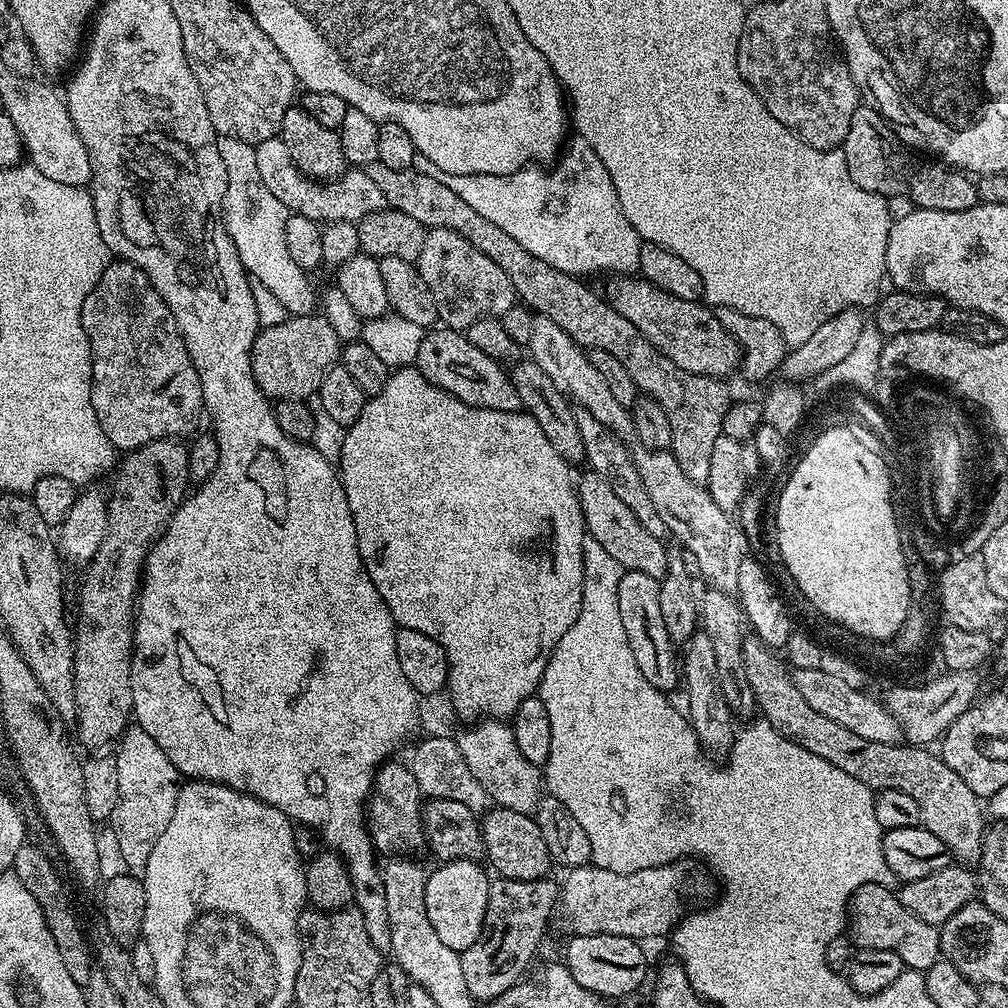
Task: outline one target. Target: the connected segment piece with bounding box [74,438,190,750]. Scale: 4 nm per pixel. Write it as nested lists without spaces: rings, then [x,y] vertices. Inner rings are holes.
[[[169,438],[167,440],[155,440],[141,448],[131,449],[125,456],[128,457],[126,457],[125,460],[123,457],[123,459],[119,461],[118,467],[111,477],[111,479],[113,478],[112,496],[110,492],[110,495],[107,497],[108,521],[106,522],[106,534],[102,537],[102,546],[98,546],[94,558],[83,569],[84,581],[80,584],[80,617],[74,620],[74,694],[76,695],[76,718],[74,727],[76,727],[77,734],[80,735],[81,742],[84,743],[86,747],[92,748],[88,750],[100,750],[103,749],[100,748],[103,744],[110,743],[109,745],[111,745],[113,742],[119,741],[120,737],[124,735],[124,729],[129,727],[130,721],[133,719],[132,629],[136,622],[136,602],[140,595],[140,582],[144,574],[144,560],[148,556],[148,551],[152,549],[152,545],[155,544],[156,541],[163,536],[164,531],[168,529],[168,523],[171,522],[172,516],[175,514],[177,508],[184,503],[186,493],[190,488],[190,481],[188,479],[188,444],[181,442],[179,439]]]

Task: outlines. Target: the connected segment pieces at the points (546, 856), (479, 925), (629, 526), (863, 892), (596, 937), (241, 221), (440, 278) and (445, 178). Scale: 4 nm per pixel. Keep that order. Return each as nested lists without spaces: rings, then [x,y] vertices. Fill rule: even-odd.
[[[499,806],[489,809],[481,819],[485,857],[489,867],[497,871],[503,879],[534,881],[545,879],[552,867],[552,859],[535,817],[522,811],[510,810]]]
[[[446,860],[436,867],[440,868],[429,871],[426,876],[426,915],[438,938],[442,938],[442,943],[450,946],[450,950],[461,953],[478,942],[478,934],[482,934],[484,929],[490,876],[484,873],[485,865],[474,860]]]
[[[591,470],[585,473],[576,484],[576,494],[580,498],[587,535],[593,536],[627,571],[650,574],[650,578],[663,580],[668,565],[665,541],[654,538],[654,534],[650,534],[646,526],[634,518],[634,510],[630,510],[630,506],[626,506],[626,502],[622,502],[614,490],[610,490],[610,482],[606,482],[606,478]]]
[[[867,884],[853,894],[850,901],[850,936],[857,949],[890,950],[902,958],[905,969],[921,974],[927,973],[928,968],[942,956],[939,927],[910,914],[910,910],[902,906],[899,895],[882,884]]]
[[[590,934],[574,936],[567,941],[568,949],[562,956],[570,974],[574,974],[574,982],[578,986],[586,986],[601,998],[619,998],[639,993],[640,983],[648,976],[648,956],[644,953],[645,945],[629,936],[614,934]]]
[[[221,135],[218,139],[218,154],[222,154],[222,166],[226,166],[226,182],[228,185],[226,186],[226,198],[224,199],[224,228],[226,231],[228,231],[229,238],[232,239],[234,242],[234,250],[238,250],[238,258],[242,262],[242,266],[245,268],[245,270],[248,271],[249,277],[253,281],[255,281],[256,284],[261,284],[262,286],[266,286],[266,290],[270,290],[270,294],[274,294],[274,298],[278,298],[278,302],[282,302],[282,306],[285,310],[288,311],[289,316],[311,316],[313,315],[314,308],[312,308],[312,284],[310,281],[308,281],[309,273],[305,271],[305,269],[300,268],[298,266],[298,262],[294,262],[294,258],[290,258],[290,249],[286,246],[286,222],[288,221],[288,217],[290,215],[289,210],[286,206],[282,206],[282,202],[278,202],[278,198],[274,198],[274,194],[270,194],[270,190],[266,190],[266,186],[264,183],[262,183],[262,177],[258,175],[258,162],[256,161],[256,149],[253,147],[253,145],[250,143],[248,145],[248,142],[245,139],[242,138],[235,138],[236,140],[231,140],[230,137]]]
[[[427,229],[422,254],[418,254],[414,263],[422,282],[426,282],[430,294],[434,294],[439,323],[443,327],[467,330],[470,322],[478,322],[478,318],[499,318],[506,314],[506,310],[517,307],[518,297],[506,273],[495,262],[490,262],[482,250],[474,250],[462,234],[454,234],[454,230]]]
[[[573,135],[571,140],[549,172],[544,166],[522,166],[505,176],[441,172],[438,177],[442,186],[454,190],[462,202],[506,230],[534,258],[550,262],[554,270],[578,277],[584,272],[639,273],[642,241],[626,214],[622,214],[618,190],[614,190],[602,158],[580,136]]]

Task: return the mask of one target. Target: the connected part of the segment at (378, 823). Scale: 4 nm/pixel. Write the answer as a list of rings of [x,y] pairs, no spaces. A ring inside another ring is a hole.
[[[392,758],[376,769],[376,777],[372,780],[372,794],[366,805],[366,823],[372,847],[377,853],[412,854],[415,848],[425,847],[422,793],[418,778],[414,778],[407,763],[399,764],[396,758]]]

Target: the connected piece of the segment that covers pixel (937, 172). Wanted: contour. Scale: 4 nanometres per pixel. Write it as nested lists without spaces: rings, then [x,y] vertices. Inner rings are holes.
[[[861,103],[860,108],[854,110],[842,151],[850,170],[850,178],[854,178],[862,190],[870,190],[885,198],[894,195],[908,198],[913,206],[926,210],[957,212],[970,210],[978,203],[976,180],[969,173],[953,170],[935,159],[917,154],[896,137],[891,124],[871,103]]]

